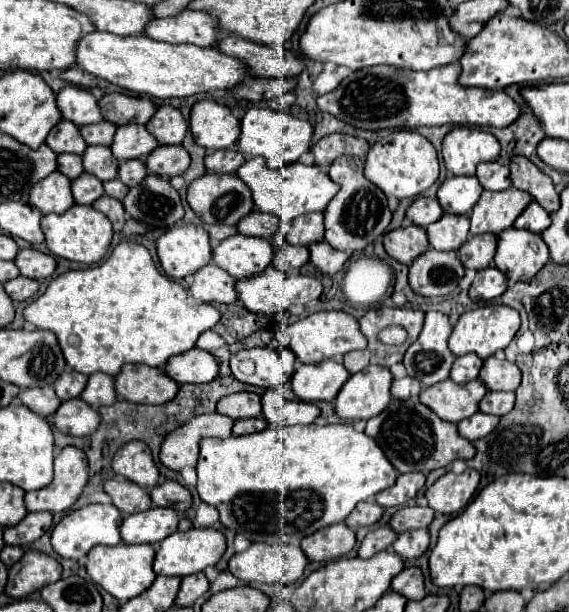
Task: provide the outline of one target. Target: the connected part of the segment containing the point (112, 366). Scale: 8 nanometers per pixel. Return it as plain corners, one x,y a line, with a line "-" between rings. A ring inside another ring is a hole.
122,240
106,262
54,278
46,292
24,308
24,318
58,336
72,370
86,376
94,372
116,376
124,364
160,368
168,358
188,352
198,336
220,320
220,312
210,304
192,306
188,292
156,270
142,244

